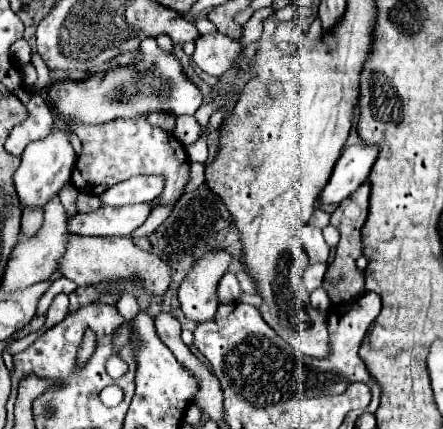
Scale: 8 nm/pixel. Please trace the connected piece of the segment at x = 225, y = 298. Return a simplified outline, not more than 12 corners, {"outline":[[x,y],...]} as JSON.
{"outline":[[234,273],[218,283],[218,303],[234,303],[240,285]]}

